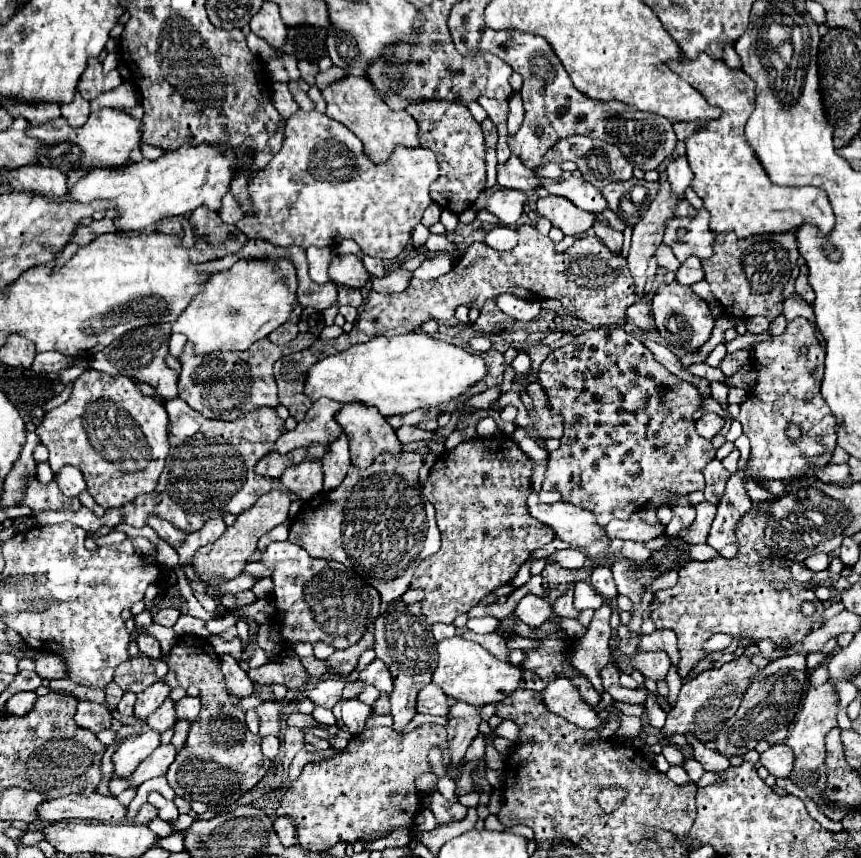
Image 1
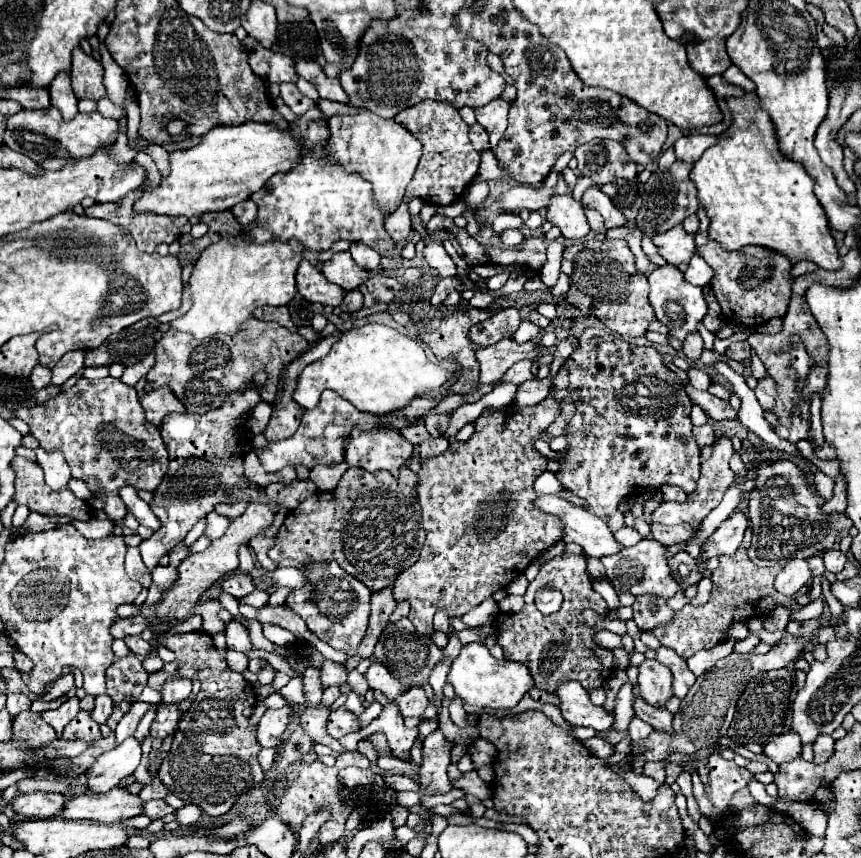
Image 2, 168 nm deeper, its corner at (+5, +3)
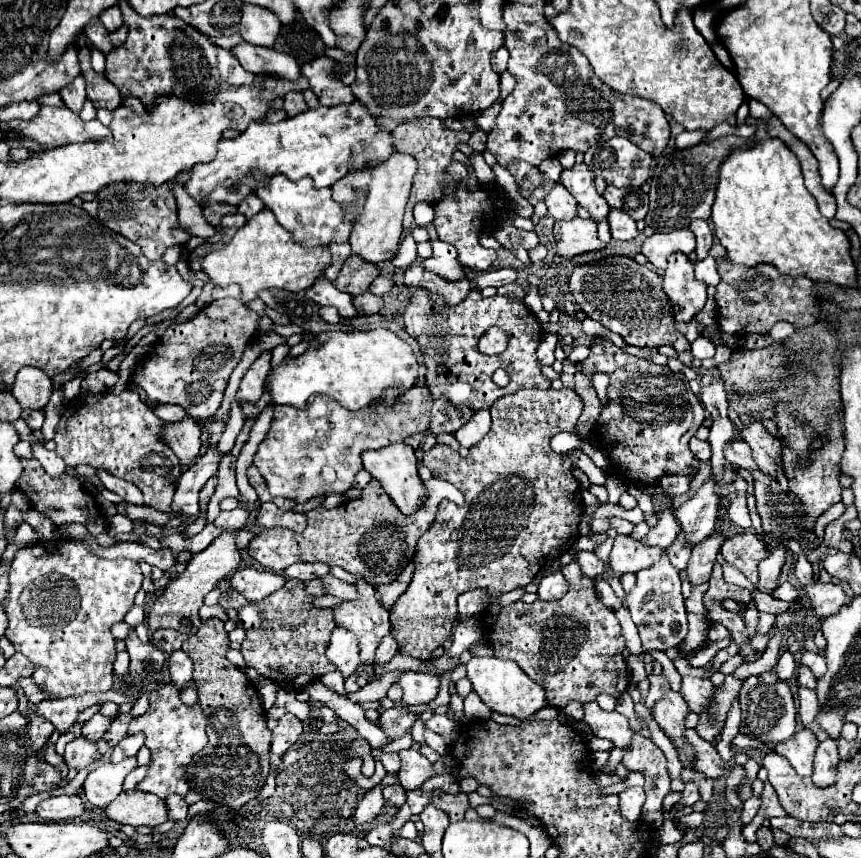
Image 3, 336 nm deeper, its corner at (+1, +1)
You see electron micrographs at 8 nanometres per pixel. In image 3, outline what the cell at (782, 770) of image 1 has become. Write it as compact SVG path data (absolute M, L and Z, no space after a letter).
M806 728L798 730L790 740L776 744L774 752L788 758L798 776L812 776L812 758L818 748L818 740Z

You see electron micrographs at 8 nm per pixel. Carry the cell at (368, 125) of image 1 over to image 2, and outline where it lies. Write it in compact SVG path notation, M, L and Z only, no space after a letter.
M360 108L358 114L352 116L332 116L330 122L330 158L344 166L346 172L358 174L364 180L372 182L372 196L376 206L382 210L384 216L390 216L402 202L404 190L414 176L418 166L422 146L420 142L394 120L384 120L370 110Z

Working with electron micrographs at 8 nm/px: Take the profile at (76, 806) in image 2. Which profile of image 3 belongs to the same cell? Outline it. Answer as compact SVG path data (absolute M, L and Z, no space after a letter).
M142 790L120 792L112 804L100 810L100 814L118 826L158 826L168 820L164 800Z

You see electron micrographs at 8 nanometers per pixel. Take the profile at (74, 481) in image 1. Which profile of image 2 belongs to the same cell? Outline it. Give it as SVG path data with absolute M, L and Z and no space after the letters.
M36 448L36 462L42 466L46 484L52 490L62 490L68 486L68 480L72 478L70 466L60 452L46 452L42 448Z

